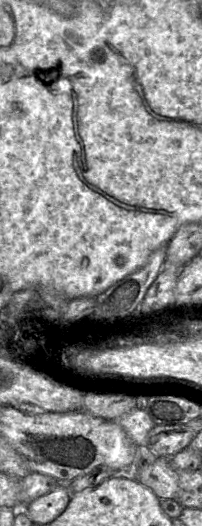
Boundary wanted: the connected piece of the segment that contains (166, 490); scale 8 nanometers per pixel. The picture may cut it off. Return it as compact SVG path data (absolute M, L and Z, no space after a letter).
M158 457L152 464L141 468L137 471L137 479L158 498L176 500L179 473L171 466L169 458Z

